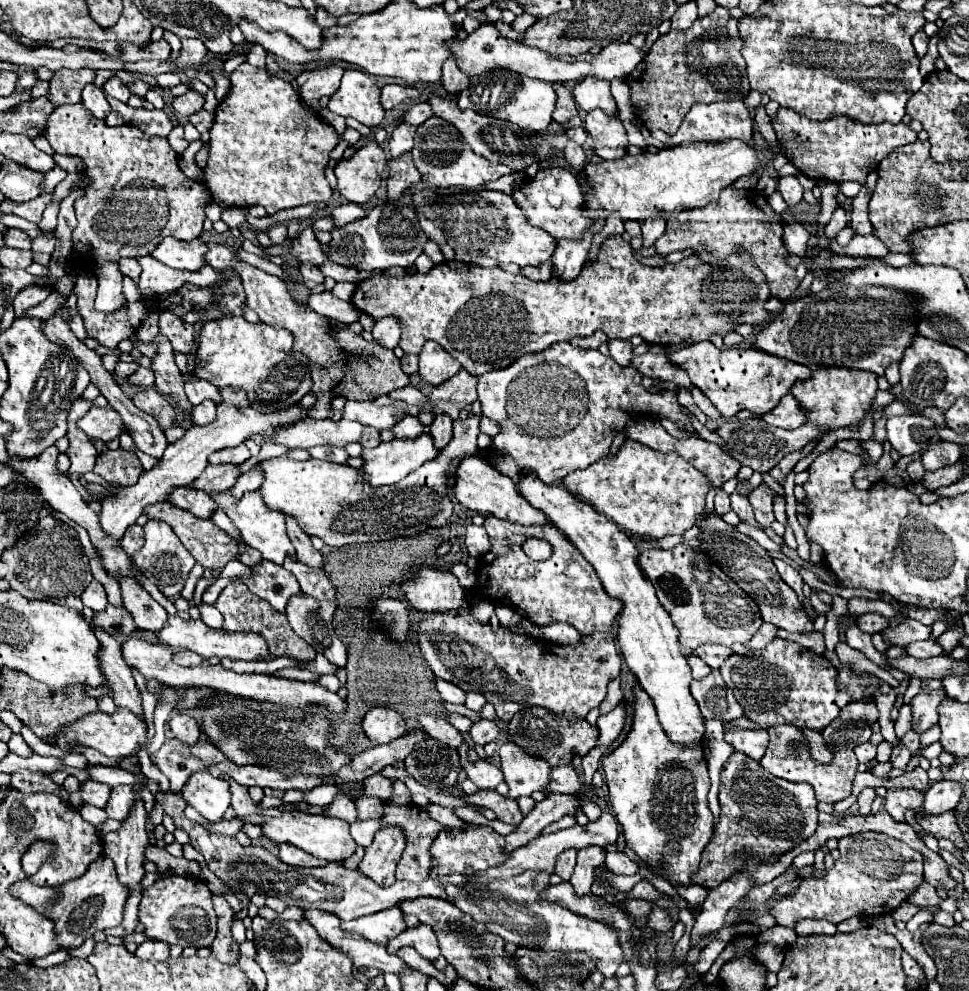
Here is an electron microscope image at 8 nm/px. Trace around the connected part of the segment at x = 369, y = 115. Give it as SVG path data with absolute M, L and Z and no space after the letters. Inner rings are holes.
M348 68L342 76L342 84L334 96L330 96L328 108L340 116L352 116L366 126L378 126L384 118L380 106L380 88L374 80L356 68Z

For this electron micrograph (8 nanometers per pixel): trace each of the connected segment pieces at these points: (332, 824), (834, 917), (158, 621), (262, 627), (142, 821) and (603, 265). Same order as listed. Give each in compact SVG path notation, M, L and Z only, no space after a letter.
M236 782L230 784L230 792L232 792L232 808L236 812L236 816L242 822L250 822L262 828L262 836L270 838L272 842L280 844L280 842L288 842L298 846L304 852L310 852L312 856L318 856L326 862L342 862L346 858L350 858L356 850L356 842L350 836L348 830L348 822L338 820L338 818L328 818L322 814L306 814L300 810L290 810L284 812L280 808L260 808L258 802L254 802L248 794L246 786L240 786Z
M860 832L840 838L840 860L824 878L810 878L812 868L804 868L800 876L806 880L792 894L780 898L770 914L780 926L794 928L800 918L828 920L838 924L852 916L880 916L898 908L910 892L922 884L922 854L904 842L880 832Z
M122 580L120 590L124 606L132 612L138 628L160 630L166 624L168 612L136 580Z
M230 582L218 596L216 604L214 604L220 614L224 616L224 630L230 632L238 632L238 630L246 630L246 632L258 632L266 638L268 648L274 656L292 656L298 660L310 660L314 658L314 648L310 648L310 644L306 644L306 640L302 640L292 628L290 622L286 620L286 616L274 608L270 608L270 604L266 604L266 600L254 596L246 584L242 582Z
M134 788L134 792L136 792L136 806L130 812L130 816L122 822L122 828L118 832L104 834L104 854L114 860L120 884L130 890L130 896L128 896L126 906L124 906L124 920L122 920L122 924L106 930L106 934L112 934L112 936L128 936L128 934L134 932L134 928L138 924L138 916L136 916L138 914L138 904L140 904L140 898L142 898L142 886L140 886L140 882L142 882L142 878L146 874L146 870L144 870L144 862L146 862L144 850L150 844L150 836L146 832L146 810L144 810L142 798L138 796L136 788Z
M608 236L604 242L602 242L602 248L598 250L598 256L596 260L592 262L586 262L582 266L582 272L574 278L574 280L562 280L558 276L552 276L550 280L546 282L534 282L534 280L528 280L526 276L508 276L506 270L502 268L482 268L482 266L476 266L476 264L466 264L466 262L458 262L458 260L450 260L450 262L442 262L442 264L436 264L430 272L426 274L404 274L404 276L386 276L386 274L376 274L376 276L370 276L366 280L362 280L358 286L356 286L356 292L352 296L352 304L366 312L368 316L372 316L374 320L380 320L384 316L398 316L402 320L402 336L400 336L400 348L406 352L406 354L420 354L422 346L426 340L434 340L438 342L448 354L452 354L452 358L456 358L464 370L468 370L472 376L482 376L486 372L492 372L492 370L498 370L498 368L508 368L514 360L518 360L518 356L524 356L528 352L542 352L546 350L550 344L556 344L556 342L562 342L562 340L570 340L572 336L590 336L594 334L596 330L602 330L608 338L620 338L620 340L630 340L632 336L640 336L646 344L658 344L658 346L678 346L678 344L684 344L684 342L702 342L702 340L710 340L712 336L726 336L728 332L734 332L736 326L740 324L752 324L752 326L764 326L768 324L770 320L770 312L764 308L766 300L770 298L770 288L766 284L766 278L762 276L762 270L754 264L754 260L750 260L750 254L748 252L742 252L742 248L736 248L734 254L726 256L722 264L708 264L700 258L698 252L692 252L688 254L686 258L682 258L678 264L664 264L664 266L646 266L642 262L638 262L634 258L634 250L624 244L622 236Z

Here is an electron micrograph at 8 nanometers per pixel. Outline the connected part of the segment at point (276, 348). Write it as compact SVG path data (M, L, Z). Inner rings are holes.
M242 316L206 322L198 336L198 358L206 362L204 368L192 370L198 378L212 382L216 388L244 388L252 406L260 412L274 412L296 404L312 388L310 360L302 352L294 352L294 336L264 322L252 324Z

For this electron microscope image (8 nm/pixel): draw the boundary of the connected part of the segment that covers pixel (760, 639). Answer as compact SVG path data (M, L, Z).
M762 624L760 630L754 634L754 638L746 646L750 646L752 650L760 650L766 644L770 644L776 638L776 634L778 634L778 630L774 628L774 624Z

